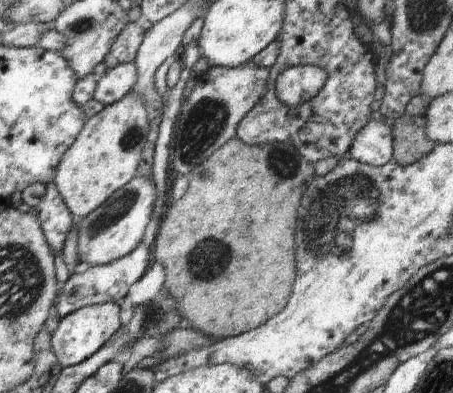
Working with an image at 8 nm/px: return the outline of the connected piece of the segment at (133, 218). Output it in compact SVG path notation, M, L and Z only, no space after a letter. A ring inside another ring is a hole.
M136 175L127 185L112 193L101 207L94 209L87 217L80 218L77 249L81 264L86 267L110 264L133 253L133 249L137 249L137 245L141 245L145 237L155 199L157 185L153 177L149 179Z

